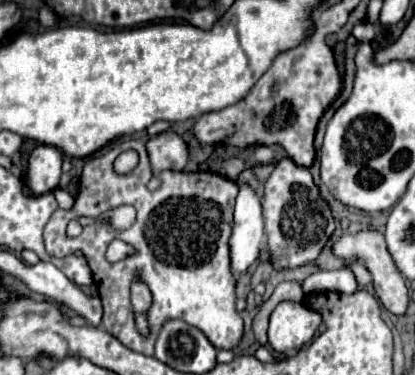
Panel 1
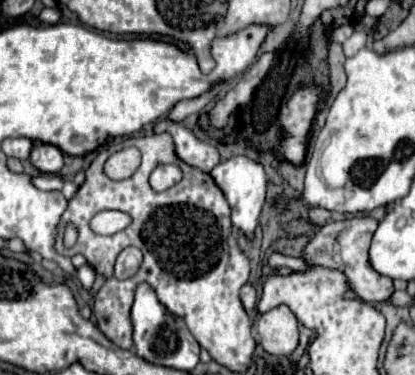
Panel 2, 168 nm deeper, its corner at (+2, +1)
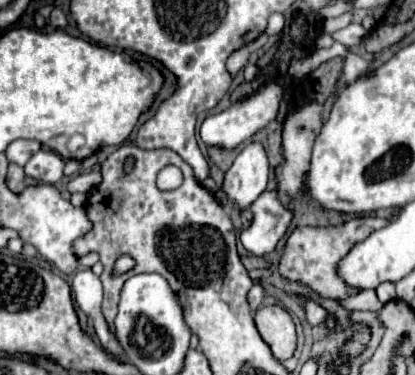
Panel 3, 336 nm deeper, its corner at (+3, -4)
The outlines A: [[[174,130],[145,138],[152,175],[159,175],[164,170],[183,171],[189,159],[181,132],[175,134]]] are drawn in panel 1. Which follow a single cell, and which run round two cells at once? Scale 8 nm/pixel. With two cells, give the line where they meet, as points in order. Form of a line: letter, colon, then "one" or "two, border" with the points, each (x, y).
A: one

